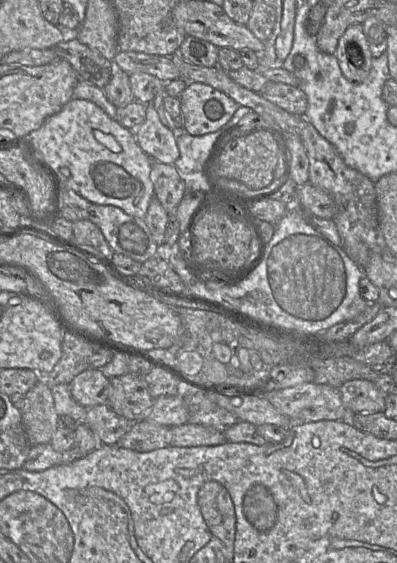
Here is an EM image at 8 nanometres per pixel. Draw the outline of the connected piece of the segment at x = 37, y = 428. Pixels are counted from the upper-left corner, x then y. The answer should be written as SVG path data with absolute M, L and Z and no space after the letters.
M41 379L24 395L22 422L31 445L50 443L60 425L52 391Z

